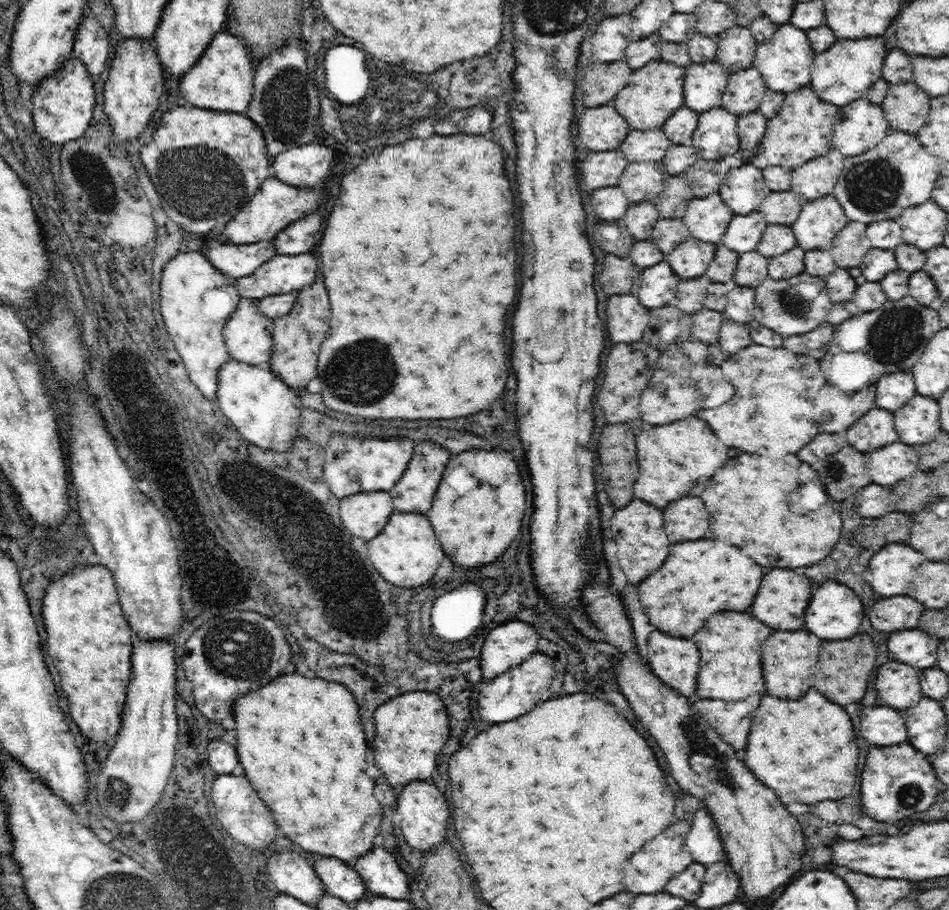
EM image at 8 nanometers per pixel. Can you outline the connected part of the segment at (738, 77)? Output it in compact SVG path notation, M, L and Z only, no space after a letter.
M742 69L729 77L721 105L738 116L754 112L758 110L766 90L766 83L758 69Z

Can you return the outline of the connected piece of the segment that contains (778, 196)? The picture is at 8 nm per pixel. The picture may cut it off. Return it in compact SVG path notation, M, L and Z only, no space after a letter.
M791 189L771 191L765 196L759 212L770 224L791 226L798 218L803 203L803 196Z

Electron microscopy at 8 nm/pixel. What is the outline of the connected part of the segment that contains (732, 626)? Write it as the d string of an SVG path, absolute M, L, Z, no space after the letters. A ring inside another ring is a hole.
M718 612L710 616L702 630L696 632L694 642L700 650L700 672L696 694L700 698L722 698L722 700L742 700L754 692L764 692L762 676L762 642L772 634L772 628L762 624L758 618L746 612ZM722 658L722 660L706 660Z

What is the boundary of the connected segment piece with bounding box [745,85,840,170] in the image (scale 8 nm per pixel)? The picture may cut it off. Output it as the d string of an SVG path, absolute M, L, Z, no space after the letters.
M810 85L790 92L786 94L778 114L768 119L762 142L745 162L760 170L774 165L794 170L805 162L824 156L834 148L832 146L833 131L839 115L839 107L821 100Z

